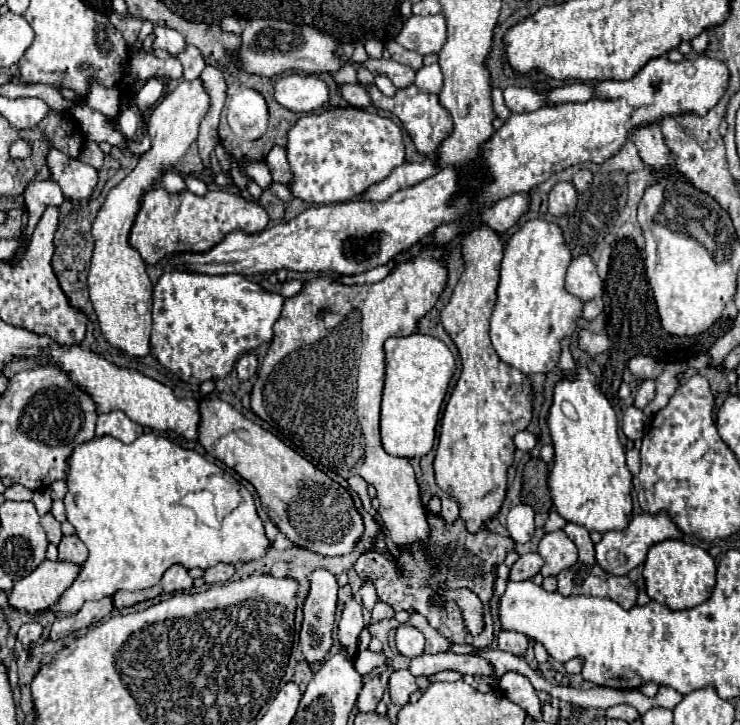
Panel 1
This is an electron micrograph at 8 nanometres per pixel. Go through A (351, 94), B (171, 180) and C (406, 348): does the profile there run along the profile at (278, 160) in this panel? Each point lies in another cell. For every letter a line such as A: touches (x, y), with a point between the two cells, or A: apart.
A: apart
B: apart
C: apart

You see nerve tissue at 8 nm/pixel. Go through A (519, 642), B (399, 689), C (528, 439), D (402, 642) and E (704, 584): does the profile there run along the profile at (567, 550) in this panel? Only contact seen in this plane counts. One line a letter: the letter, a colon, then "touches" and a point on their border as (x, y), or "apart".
A: apart
B: apart
C: apart
D: apart
E: apart

